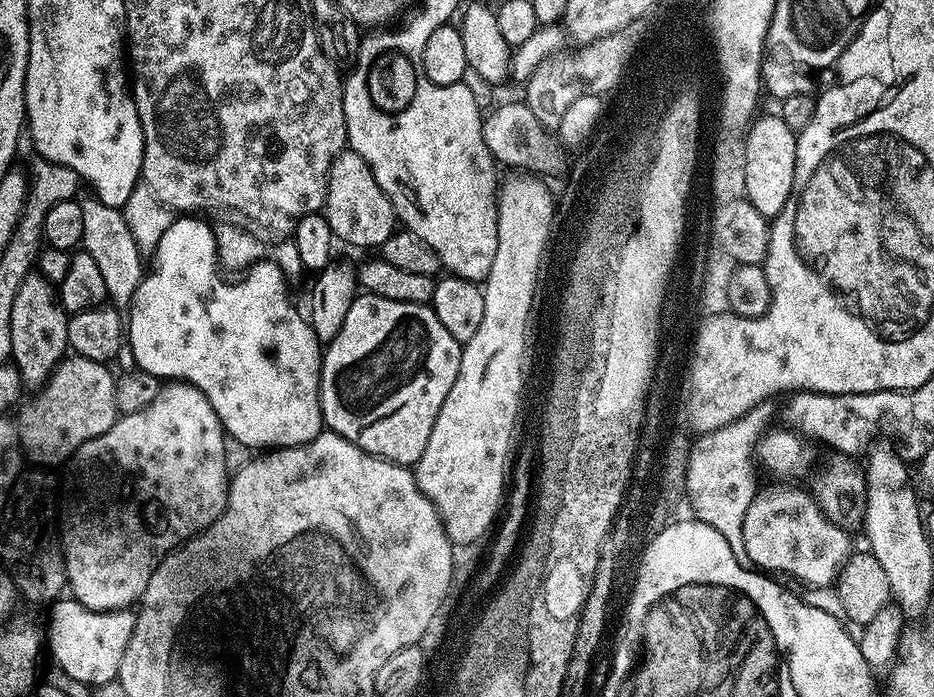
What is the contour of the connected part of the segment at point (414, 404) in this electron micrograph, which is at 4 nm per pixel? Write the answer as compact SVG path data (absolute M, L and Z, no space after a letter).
M371 294L357 295L352 301L349 312L346 313L346 322L342 322L342 330L338 330L336 337L327 343L320 362L320 409L324 415L327 431L337 432L339 436L353 441L372 456L393 460L401 466L415 466L426 450L426 442L430 442L431 430L434 428L439 411L442 410L446 396L450 393L450 388L454 386L455 380L459 378L461 349L461 341L456 340L454 334L450 334L450 330L446 330L446 326L438 322L438 314L434 314L434 310L428 304L398 302Z

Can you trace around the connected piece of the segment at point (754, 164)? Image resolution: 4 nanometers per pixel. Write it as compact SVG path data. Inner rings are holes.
M779 115L753 119L746 142L746 200L762 217L772 218L793 199L792 183L796 165L797 133L780 120Z

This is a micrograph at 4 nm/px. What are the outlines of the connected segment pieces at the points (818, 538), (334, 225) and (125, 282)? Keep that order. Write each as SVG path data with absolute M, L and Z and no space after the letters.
M771 490L761 491L753 501L750 502L749 509L746 510L744 525L742 526L742 552L745 557L749 556L753 560L751 563L757 569L768 574L776 572L789 572L792 576L797 576L800 580L805 580L808 584L817 584L824 588L837 579L838 573L845 560L850 555L848 549L849 533L843 528L839 528L834 522L830 522L824 513L813 500L807 491L776 493Z
M351 150L337 154L328 171L328 193L324 199L322 214L337 241L345 240L356 248L379 249L392 233L397 231L396 212L388 196L378 186L370 166L360 155Z
M95 196L83 197L82 206L83 238L81 247L90 254L102 273L102 280L106 284L107 299L111 305L118 309L127 309L132 302L133 294L139 289L139 284L144 277L142 270L143 255L137 243L134 242L129 226L124 220L123 213L114 207L106 206Z

